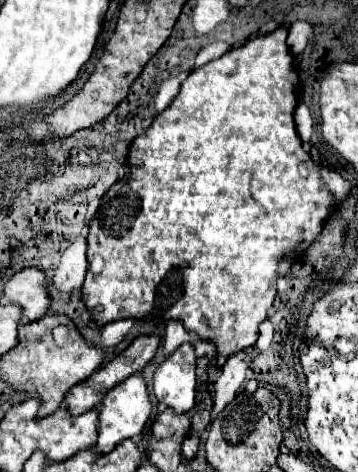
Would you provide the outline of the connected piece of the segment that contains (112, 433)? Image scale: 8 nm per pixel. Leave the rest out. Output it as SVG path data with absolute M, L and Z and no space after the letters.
M133 373L131 377L125 379L125 383L115 385L103 397L103 403L99 409L99 439L97 439L95 451L97 453L109 453L119 441L139 435L143 431L145 423L149 421L151 411L153 411L151 395L147 391L147 383L145 383L145 377L141 373Z

